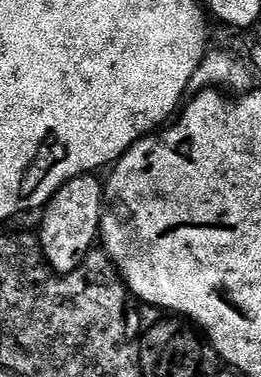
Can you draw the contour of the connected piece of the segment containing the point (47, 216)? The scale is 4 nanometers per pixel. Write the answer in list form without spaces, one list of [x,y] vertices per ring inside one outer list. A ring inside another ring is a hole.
[[[94,173],[82,174],[73,180],[69,180],[56,194],[51,197],[51,201],[47,203],[42,211],[43,223],[37,229],[37,237],[43,246],[43,255],[47,257],[48,264],[56,274],[71,274],[79,266],[83,265],[87,260],[87,255],[96,249],[97,239],[101,234],[103,224],[103,192],[104,183],[99,182]]]

